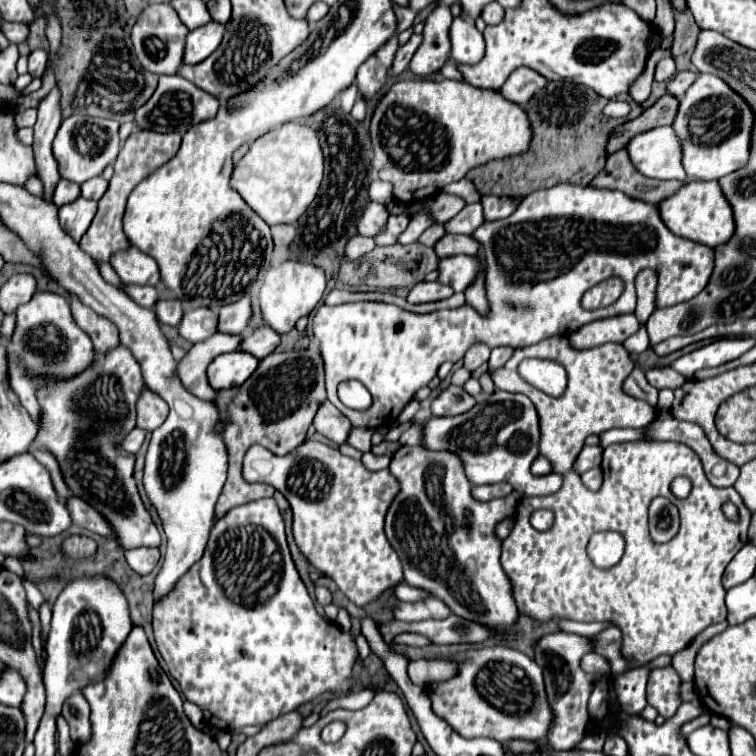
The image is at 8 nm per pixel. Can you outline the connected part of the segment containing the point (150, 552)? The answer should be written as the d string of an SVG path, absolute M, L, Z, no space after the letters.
M138 548L138 550L126 550L126 562L128 566L138 572L138 574L150 574L158 560L160 560L160 550L158 548Z

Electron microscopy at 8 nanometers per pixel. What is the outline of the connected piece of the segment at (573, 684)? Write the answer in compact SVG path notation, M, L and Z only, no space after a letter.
M554 632L542 636L534 646L534 650L536 650L534 660L544 670L546 694L548 694L550 708L554 710L554 726L550 730L548 742L554 750L570 750L590 732L592 726L586 706L588 706L588 696L594 686L594 680L592 676L582 672L580 660L584 654L594 652L594 638L570 634L570 632Z

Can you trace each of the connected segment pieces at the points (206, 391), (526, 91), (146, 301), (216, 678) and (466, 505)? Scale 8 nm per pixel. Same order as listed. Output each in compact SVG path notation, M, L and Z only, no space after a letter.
M216 332L208 340L194 344L186 352L182 362L178 364L178 376L180 376L182 384L194 396L214 402L218 392L208 384L206 368L210 366L210 362L216 356L220 356L224 352L230 352L230 350L238 350L240 344L242 344L242 336L240 334L222 334L222 332Z
M522 66L522 68L514 70L514 74L508 76L508 80L500 88L500 92L510 102L516 102L520 106L526 106L526 102L530 102L530 98L538 90L542 90L542 86L546 86L546 82L548 80L542 78L536 70L530 70L526 66Z
M124 286L124 292L140 306L144 308L154 308L158 302L158 290L154 286Z
M262 498L262 500L254 500L248 502L244 506L232 508L226 516L222 516L212 532L210 532L210 540L206 546L204 556L198 560L198 564L194 564L190 568L190 574L186 572L176 586L164 594L156 604L154 604L154 612L152 612L152 620L154 620L154 638L156 638L156 646L158 652L162 654L166 666L168 666L168 674L172 678L176 678L176 682L180 684L180 692L184 694L186 700L194 702L202 714L204 714L204 724L210 728L218 728L218 730L226 730L226 732L234 732L238 728L244 726L260 726L266 724L274 718L278 718L280 714L292 712L298 706L314 700L316 696L324 694L324 692L340 692L340 690L348 690L350 688L350 680L352 680L352 664L358 656L356 644L352 642L350 634L342 632L336 624L328 624L324 620L324 616L320 616L312 604L312 598L306 592L306 586L294 566L294 560L290 556L288 550L288 542L286 542L286 532L284 532L284 518L280 514L280 508L276 504L274 498Z
M402 446L390 464L390 472L400 482L400 492L396 494L390 510L386 514L386 536L400 556L404 568L404 580L410 586L432 592L440 598L452 614L466 620L478 622L488 628L494 638L506 636L506 632L518 620L518 606L512 596L512 584L500 566L500 538L496 536L496 524L500 524L508 514L512 516L520 494L512 492L504 498L478 502L472 496L472 482L466 480L462 460L448 450L426 450L424 446Z

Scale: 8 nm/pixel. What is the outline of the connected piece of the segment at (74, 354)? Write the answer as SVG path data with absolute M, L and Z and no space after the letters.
M36 292L28 304L16 310L16 332L8 342L10 358L20 358L28 374L66 378L82 372L94 358L90 336L74 322L68 300L54 292Z

